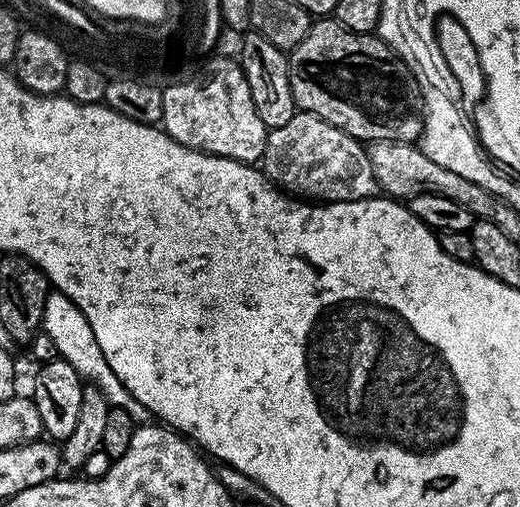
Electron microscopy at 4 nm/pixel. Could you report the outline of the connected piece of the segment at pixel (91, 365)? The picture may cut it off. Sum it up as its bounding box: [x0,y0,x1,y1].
[42,291,148,423]

